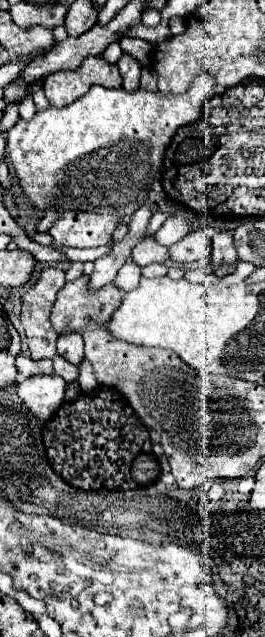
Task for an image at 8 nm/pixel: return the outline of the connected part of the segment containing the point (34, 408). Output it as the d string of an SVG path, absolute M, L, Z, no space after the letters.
M32 376L18 384L18 396L24 408L38 420L46 422L64 402L66 382L60 376Z

